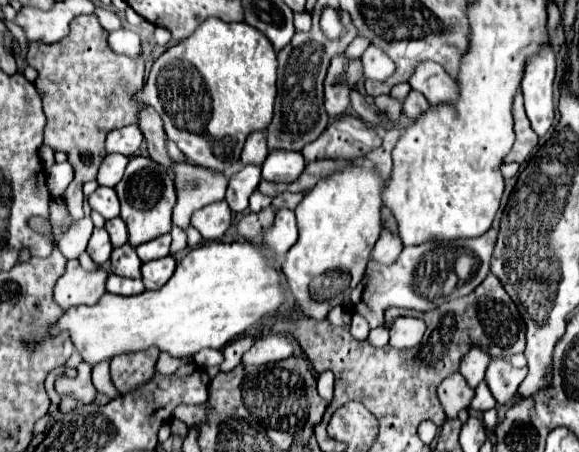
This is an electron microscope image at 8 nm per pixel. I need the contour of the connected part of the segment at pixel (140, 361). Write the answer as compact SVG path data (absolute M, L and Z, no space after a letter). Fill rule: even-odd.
M155 347L111 359L111 379L119 391L133 391L145 385L155 373L159 351Z

